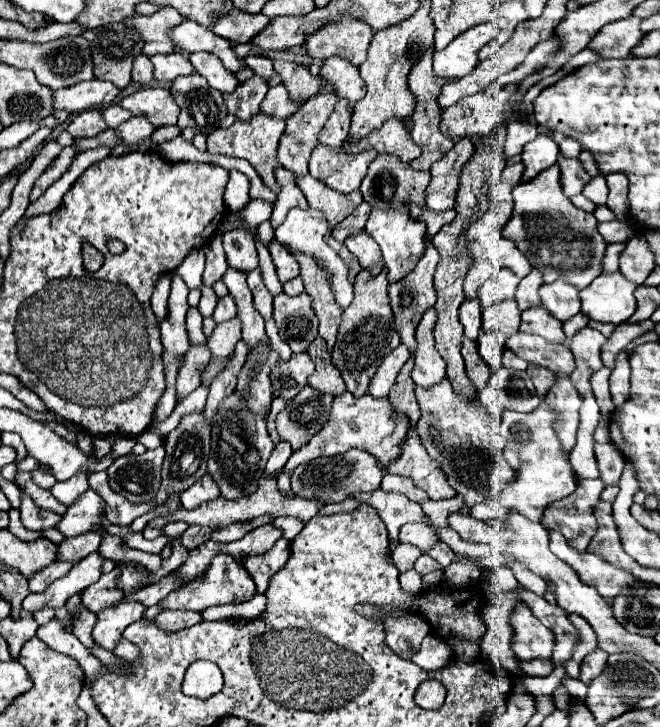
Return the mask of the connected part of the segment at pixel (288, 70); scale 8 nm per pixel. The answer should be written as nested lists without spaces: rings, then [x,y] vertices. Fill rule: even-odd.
[[[273,60],[273,66],[275,66],[275,72],[283,78],[283,84],[289,90],[293,100],[307,100],[313,94],[317,94],[319,88],[323,86],[321,76],[313,76],[309,68],[305,68],[303,64]]]

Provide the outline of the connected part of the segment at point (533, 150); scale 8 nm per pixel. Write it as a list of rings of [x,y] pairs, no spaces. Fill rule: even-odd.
[[[537,136],[533,142],[529,142],[521,154],[523,164],[525,164],[525,172],[523,172],[523,180],[531,180],[535,178],[541,170],[553,166],[559,158],[559,146],[555,144],[555,140],[551,136]]]

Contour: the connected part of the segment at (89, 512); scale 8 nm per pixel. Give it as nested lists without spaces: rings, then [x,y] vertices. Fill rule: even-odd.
[[[87,490],[75,504],[67,508],[63,520],[59,522],[59,530],[65,538],[73,538],[101,526],[103,516],[105,516],[105,500],[93,490]]]

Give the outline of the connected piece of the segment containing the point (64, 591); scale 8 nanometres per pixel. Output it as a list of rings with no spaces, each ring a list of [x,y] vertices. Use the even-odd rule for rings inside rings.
[[[99,552],[89,554],[87,558],[83,558],[81,562],[75,564],[63,578],[55,580],[45,592],[39,592],[39,594],[31,592],[23,600],[23,608],[33,612],[43,606],[53,606],[53,608],[63,606],[69,596],[83,592],[87,586],[91,586],[93,582],[99,580],[103,562],[105,562],[105,558]]]

